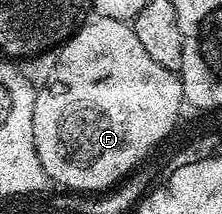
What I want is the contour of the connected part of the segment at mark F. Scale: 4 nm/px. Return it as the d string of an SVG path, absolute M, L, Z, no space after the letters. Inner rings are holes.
M96 16L95 21L88 20L80 24L74 34L67 38L65 44L58 50L59 62L51 73L44 89L40 88L35 95L35 107L33 109L33 139L37 147L37 155L41 159L41 165L45 167L48 178L55 181L67 191L107 191L120 184L138 166L138 161L150 151L154 145L159 145L171 133L175 120L179 117L179 108L185 105L183 96L183 82L172 70L166 69L141 47L141 39L137 39L134 28L126 21L118 21L112 17Z

